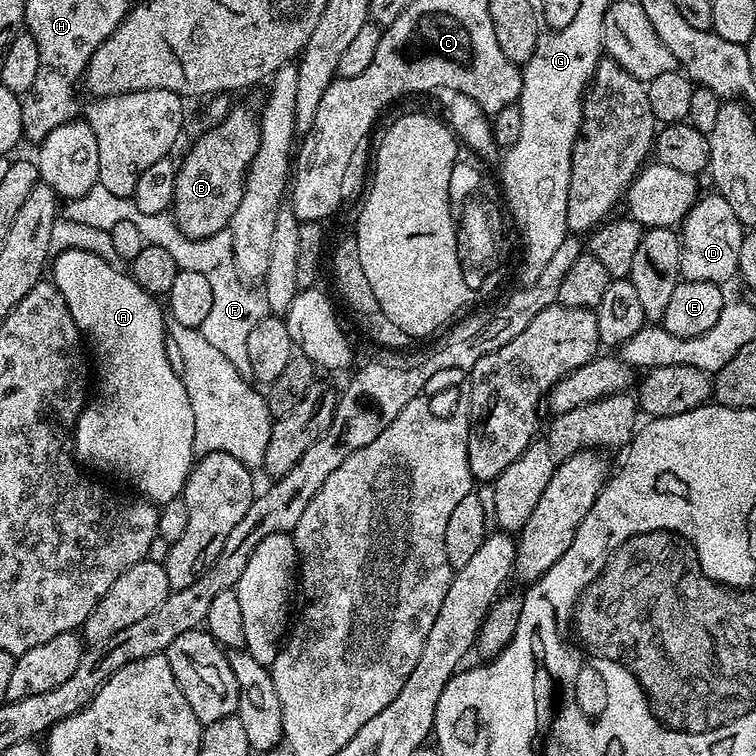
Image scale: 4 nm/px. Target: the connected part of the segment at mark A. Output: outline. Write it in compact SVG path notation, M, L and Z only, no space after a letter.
M82 250L61 252L50 264L51 283L66 298L66 306L81 333L97 344L94 376L100 381L97 384L95 381L94 395L76 420L74 452L81 461L84 459L104 472L133 480L135 491L159 506L177 499L188 481L194 463L194 410L166 343L165 309L161 305L159 308L153 296L135 284L127 271L120 270L117 265L102 262L102 258Z

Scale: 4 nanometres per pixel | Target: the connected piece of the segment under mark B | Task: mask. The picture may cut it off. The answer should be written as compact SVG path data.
M229 107L226 118L211 127L193 142L176 169L170 215L178 230L190 239L210 238L231 225L234 210L242 202L248 167L260 145L260 117L255 107Z

